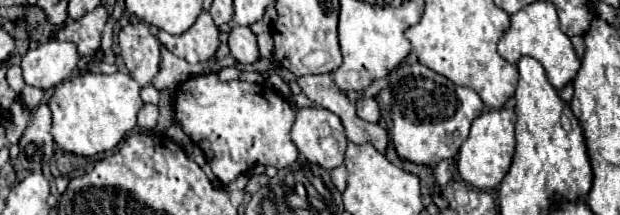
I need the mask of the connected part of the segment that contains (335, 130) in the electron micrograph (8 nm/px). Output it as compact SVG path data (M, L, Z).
M301 107L297 109L297 119L291 127L291 141L297 145L299 153L305 155L307 161L313 161L325 169L335 169L343 165L343 155L347 149L347 137L343 131L341 119L323 107Z

